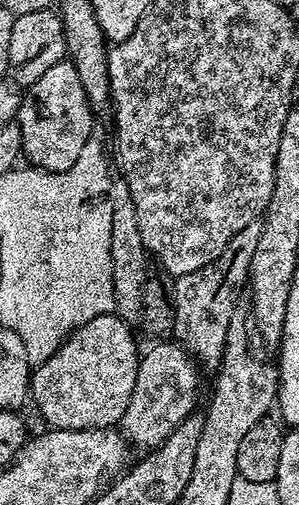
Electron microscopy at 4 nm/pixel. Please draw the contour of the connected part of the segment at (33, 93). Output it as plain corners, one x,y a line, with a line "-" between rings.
64,61
37,77
32,87
22,92
17,122
21,129
22,158
41,171
68,171
81,157
81,149
93,138
93,112
85,97
75,64

